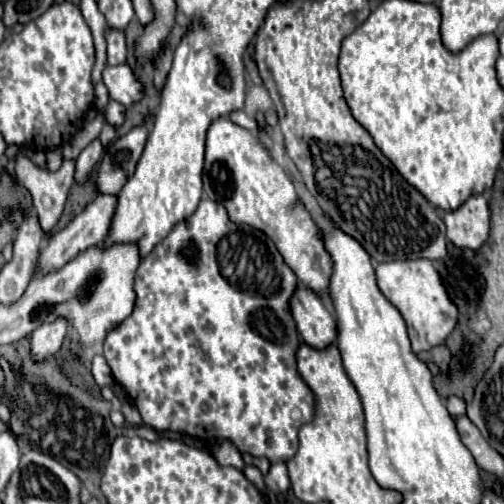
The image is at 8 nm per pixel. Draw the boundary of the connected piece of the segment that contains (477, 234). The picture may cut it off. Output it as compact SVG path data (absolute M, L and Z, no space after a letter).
M471 195L455 211L445 211L447 239L459 249L479 249L489 235L491 209L483 195Z

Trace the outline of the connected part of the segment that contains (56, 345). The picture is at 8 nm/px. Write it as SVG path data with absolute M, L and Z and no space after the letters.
M57 319L55 323L41 325L39 329L35 329L31 335L31 361L43 363L47 357L59 351L65 335L67 335L65 319Z

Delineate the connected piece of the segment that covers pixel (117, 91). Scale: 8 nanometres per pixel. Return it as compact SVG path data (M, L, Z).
M127 63L115 67L107 65L103 71L103 81L109 89L109 97L123 103L125 107L131 107L145 97L143 83L135 77L135 71Z

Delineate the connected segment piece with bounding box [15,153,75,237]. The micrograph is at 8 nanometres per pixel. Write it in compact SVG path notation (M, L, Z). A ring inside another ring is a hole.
M17 153L15 175L33 197L33 205L45 237L51 237L51 231L63 215L69 189L73 185L75 161L63 161L59 171L45 171L37 167L25 153Z

